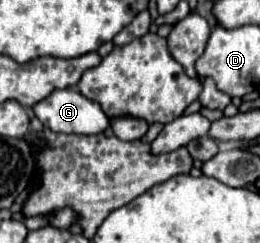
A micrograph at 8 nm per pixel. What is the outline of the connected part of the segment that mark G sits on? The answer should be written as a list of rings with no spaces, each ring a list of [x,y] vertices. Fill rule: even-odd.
[[[73,87],[57,89],[33,107],[35,115],[55,133],[97,135],[103,133],[111,121],[101,113],[97,101],[89,101]]]

